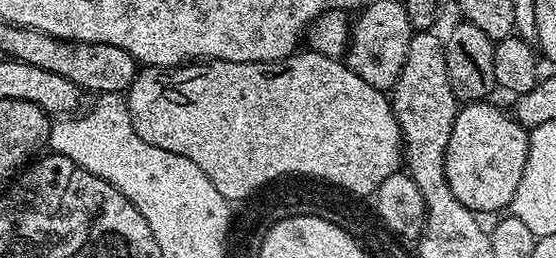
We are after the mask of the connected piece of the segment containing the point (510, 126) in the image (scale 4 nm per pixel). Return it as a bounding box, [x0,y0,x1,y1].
[444,101,529,216]

